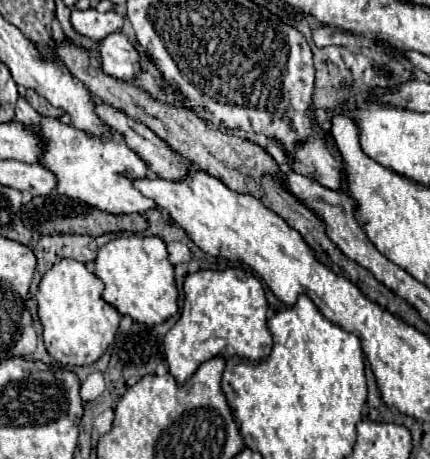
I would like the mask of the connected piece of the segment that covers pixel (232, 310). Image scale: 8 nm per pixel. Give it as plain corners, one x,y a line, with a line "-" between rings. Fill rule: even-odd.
244,268
198,270
184,280
184,306
178,322
164,338
164,354
170,374
182,384
200,364
214,356
242,356
252,362
266,358
272,350
272,334
266,322
268,302
262,282

